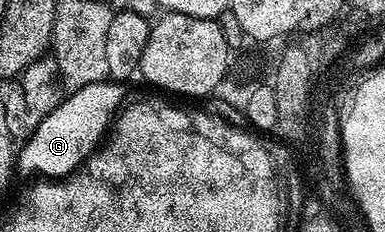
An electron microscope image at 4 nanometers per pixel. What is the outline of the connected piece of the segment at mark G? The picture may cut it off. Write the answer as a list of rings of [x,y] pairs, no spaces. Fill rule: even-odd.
[[[112,79],[86,84],[64,103],[57,105],[37,129],[23,142],[16,155],[16,167],[21,175],[60,179],[69,176],[101,144],[119,107],[123,104],[126,87]]]

